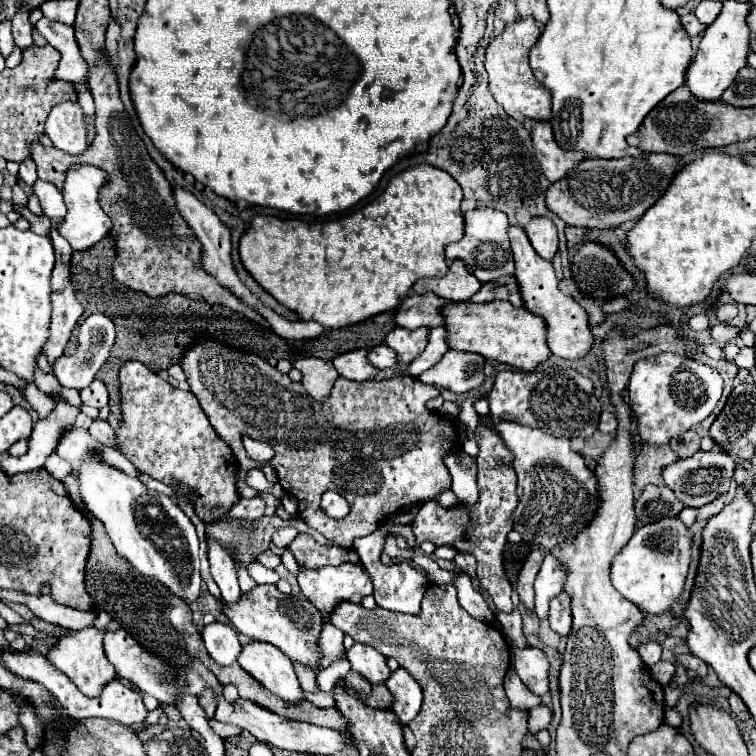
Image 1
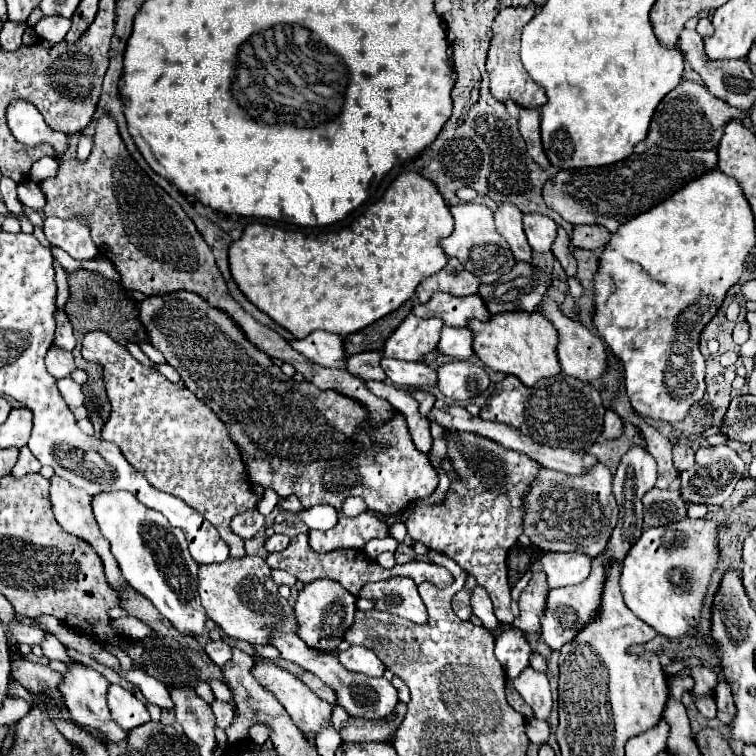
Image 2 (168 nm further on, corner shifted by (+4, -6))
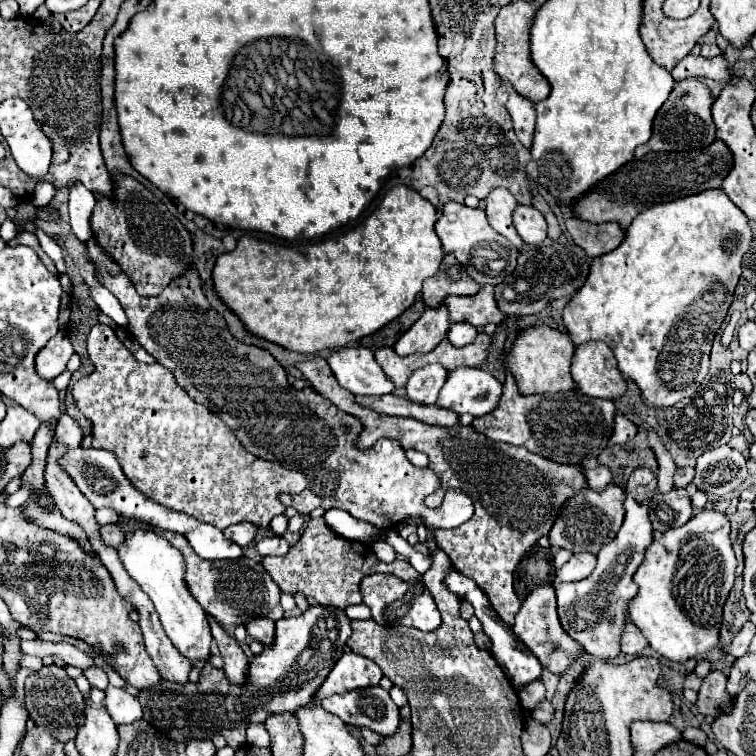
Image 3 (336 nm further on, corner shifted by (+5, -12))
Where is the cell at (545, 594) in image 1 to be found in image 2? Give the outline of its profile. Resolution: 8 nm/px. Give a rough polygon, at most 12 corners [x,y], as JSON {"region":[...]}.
{"region":[[581,552],[541,556],[549,588],[579,584],[591,558]]}

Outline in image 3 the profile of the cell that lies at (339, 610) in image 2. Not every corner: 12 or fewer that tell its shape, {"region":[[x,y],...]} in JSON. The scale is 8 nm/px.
{"region":[[310,606],[276,622],[248,688],[208,664],[198,684],[140,692],[172,740],[222,734],[314,698],[344,654],[350,618]]}

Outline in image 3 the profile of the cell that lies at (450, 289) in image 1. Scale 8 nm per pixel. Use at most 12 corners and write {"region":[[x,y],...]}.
{"region":[[446,254],[422,286],[422,300],[438,308],[448,294],[474,296],[480,286]]}

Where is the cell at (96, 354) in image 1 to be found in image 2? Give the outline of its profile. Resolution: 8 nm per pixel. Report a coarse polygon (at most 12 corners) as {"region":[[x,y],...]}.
{"region":[[49,348],[45,366],[51,376],[65,378],[73,372],[73,354]]}

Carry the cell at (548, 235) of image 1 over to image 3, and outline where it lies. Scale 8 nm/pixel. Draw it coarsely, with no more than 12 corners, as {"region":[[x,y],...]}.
{"region":[[518,206],[514,226],[530,246],[548,236],[546,220],[534,206]]}

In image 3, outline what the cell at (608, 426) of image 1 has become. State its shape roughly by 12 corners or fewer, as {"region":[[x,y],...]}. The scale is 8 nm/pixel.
{"region":[[614,418],[612,442],[624,444],[636,436],[628,418]]}

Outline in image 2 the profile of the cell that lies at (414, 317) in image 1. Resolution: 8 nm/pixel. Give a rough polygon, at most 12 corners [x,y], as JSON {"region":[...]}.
{"region":[[433,294],[415,304],[419,318],[441,318],[447,326],[489,320],[479,294]]}

